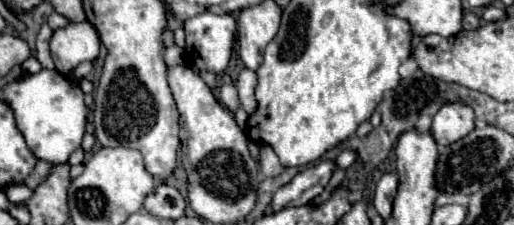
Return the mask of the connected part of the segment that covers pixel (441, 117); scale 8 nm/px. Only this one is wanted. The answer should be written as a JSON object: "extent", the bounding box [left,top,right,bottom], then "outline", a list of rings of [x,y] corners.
{"extent":[430,103,474,145],"outline":[[[446,103],[436,115],[430,127],[434,139],[440,145],[456,143],[474,129],[474,109],[466,103]]]}

